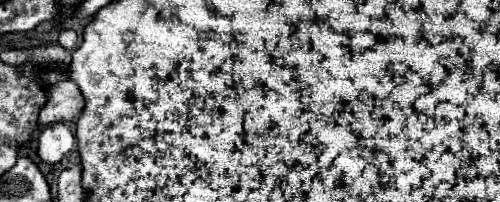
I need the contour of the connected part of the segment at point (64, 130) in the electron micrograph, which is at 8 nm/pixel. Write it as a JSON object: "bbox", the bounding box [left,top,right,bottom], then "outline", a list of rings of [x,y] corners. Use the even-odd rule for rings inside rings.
{"bbox":[38,124,74,164],"outline":[[[68,124],[46,126],[38,138],[38,156],[46,164],[58,164],[64,154],[74,146],[74,136]]]}

